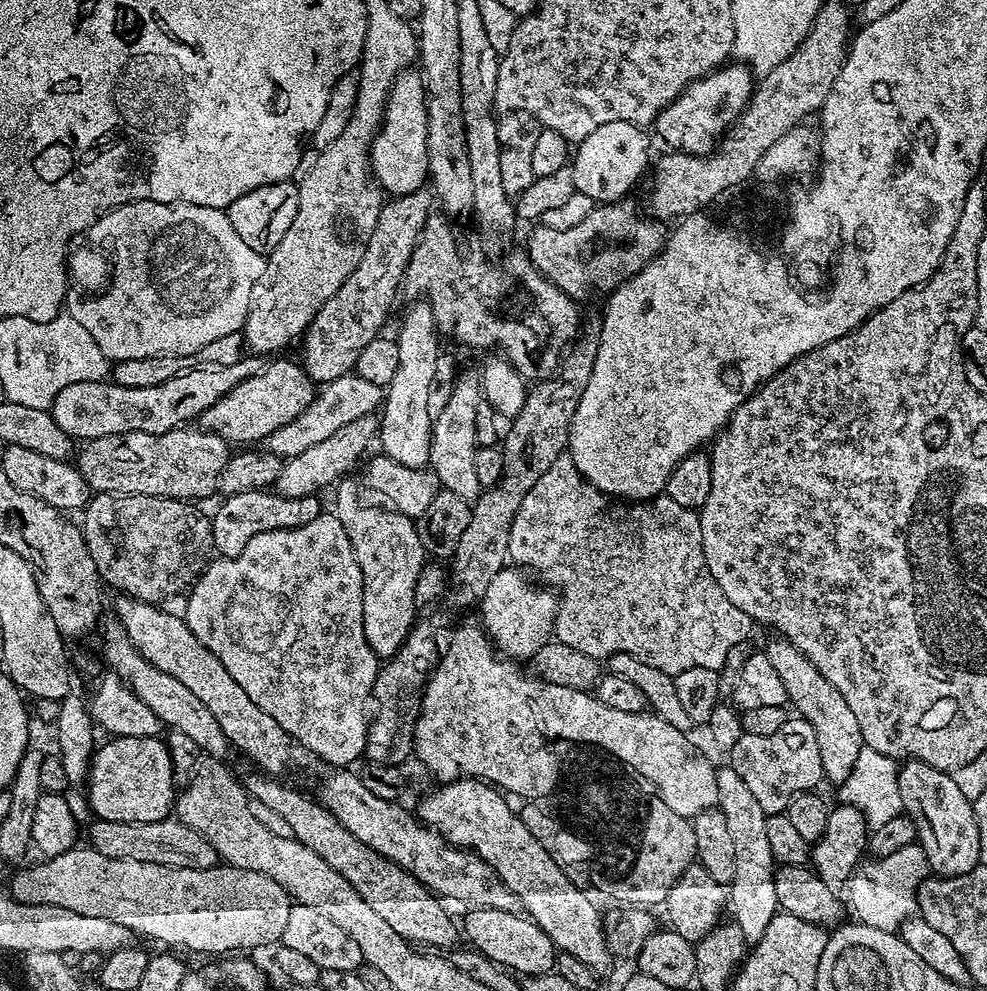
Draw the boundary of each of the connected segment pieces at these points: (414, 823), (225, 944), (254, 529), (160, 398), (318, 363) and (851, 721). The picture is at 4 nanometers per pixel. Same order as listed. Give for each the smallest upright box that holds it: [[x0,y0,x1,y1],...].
[[320,766,520,912],[10,846,293,953],[210,490,322,557],[50,354,262,442],[299,190,434,386],[766,638,865,786]]

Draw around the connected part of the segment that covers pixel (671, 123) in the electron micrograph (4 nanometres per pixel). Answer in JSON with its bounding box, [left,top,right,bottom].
[654,63,753,156]

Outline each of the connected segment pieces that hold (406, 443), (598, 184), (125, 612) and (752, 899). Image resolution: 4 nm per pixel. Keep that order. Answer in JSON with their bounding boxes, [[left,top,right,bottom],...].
[[378,298,442,468],[570,122,650,205],[115,595,306,778],[717,765,779,945]]

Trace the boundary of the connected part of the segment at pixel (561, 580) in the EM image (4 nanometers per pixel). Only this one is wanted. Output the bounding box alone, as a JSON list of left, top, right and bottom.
[508,454,754,678]

